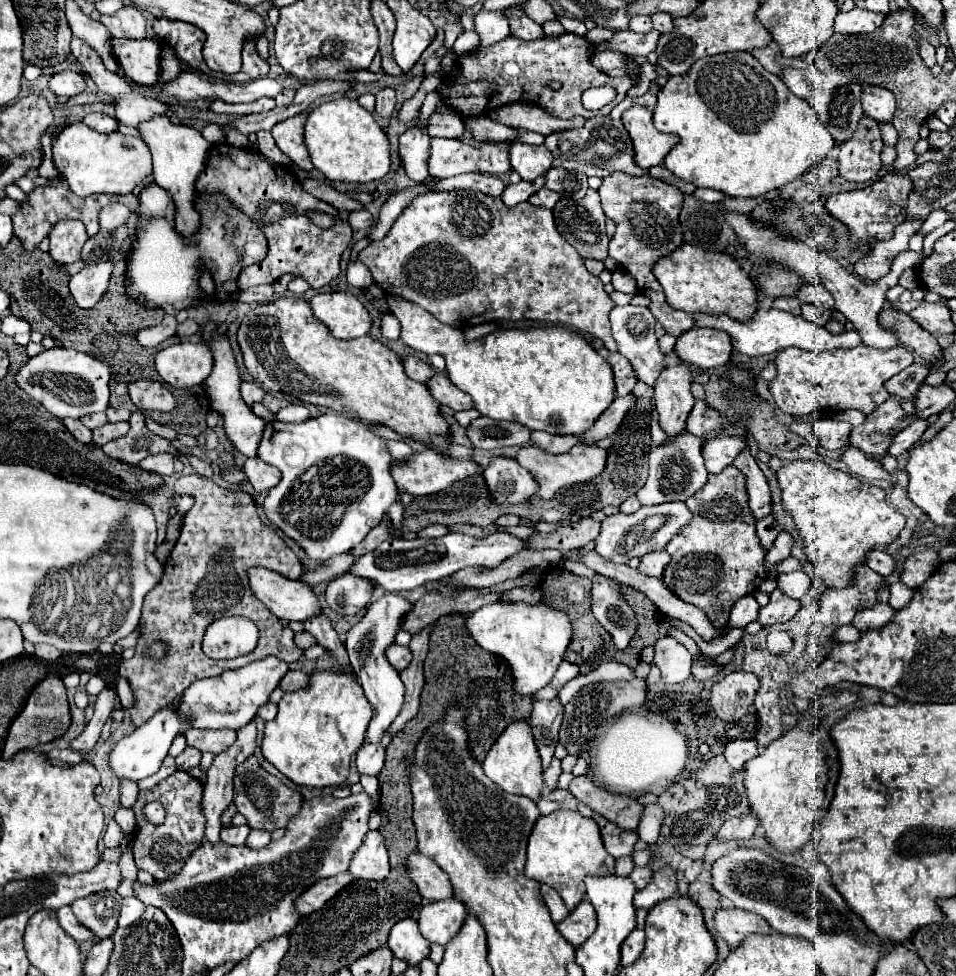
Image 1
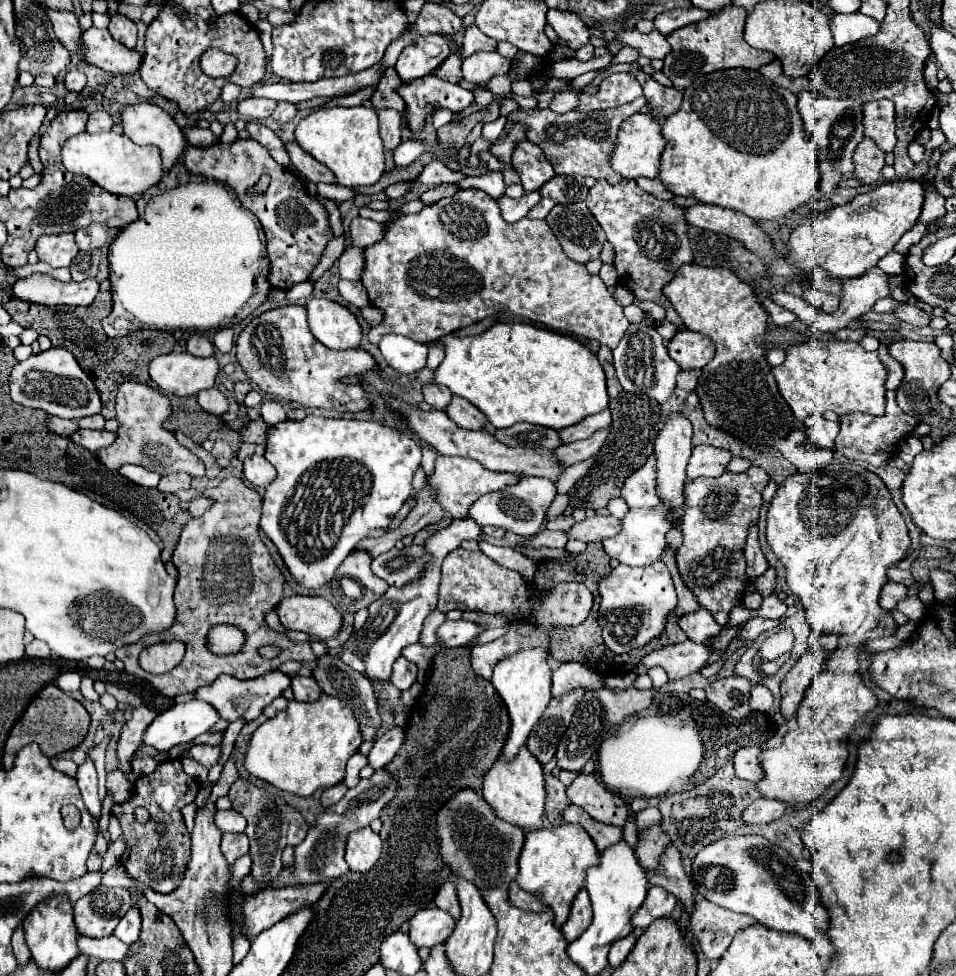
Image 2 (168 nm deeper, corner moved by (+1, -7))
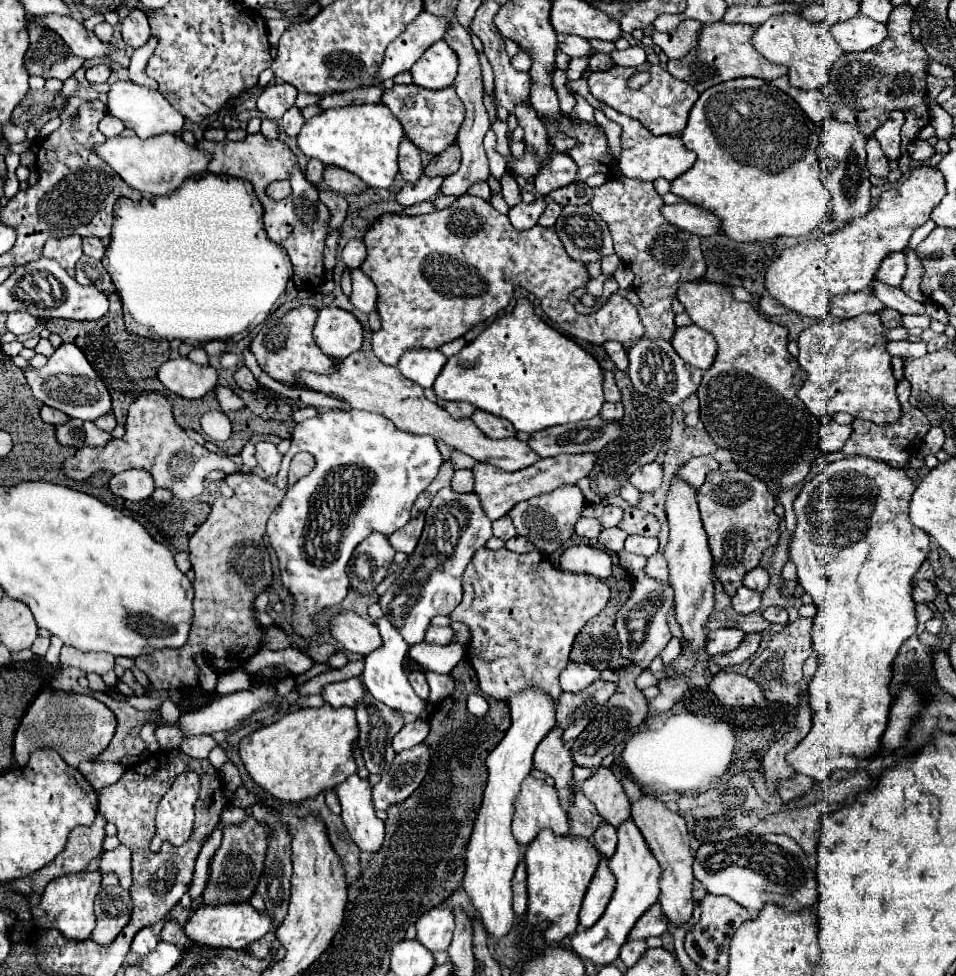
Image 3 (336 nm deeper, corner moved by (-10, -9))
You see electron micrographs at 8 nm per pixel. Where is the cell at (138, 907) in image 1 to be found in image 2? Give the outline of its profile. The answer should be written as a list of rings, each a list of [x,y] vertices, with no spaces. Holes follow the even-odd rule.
[[[129,909],[127,915],[123,915],[123,919],[119,921],[117,929],[115,929],[115,935],[127,943],[127,945],[133,945],[137,939],[139,939],[139,931],[141,931],[141,915],[137,909]]]

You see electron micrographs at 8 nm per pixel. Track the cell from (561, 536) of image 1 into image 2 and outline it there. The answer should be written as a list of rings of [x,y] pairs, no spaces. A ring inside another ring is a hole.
[[[595,515],[591,519],[585,519],[581,523],[575,523],[569,531],[571,539],[581,539],[585,543],[591,541],[603,541],[621,531],[621,521],[613,515]]]

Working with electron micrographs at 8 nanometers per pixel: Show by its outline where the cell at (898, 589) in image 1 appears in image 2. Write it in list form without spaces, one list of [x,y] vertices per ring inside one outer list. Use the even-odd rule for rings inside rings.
[[[907,597],[907,599],[903,599],[903,601],[897,605],[897,609],[899,609],[901,613],[905,613],[911,621],[921,621],[921,619],[925,617],[925,605],[923,605],[923,601],[917,599],[917,597]]]

